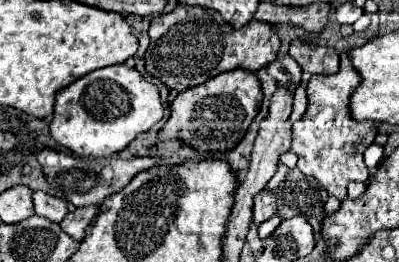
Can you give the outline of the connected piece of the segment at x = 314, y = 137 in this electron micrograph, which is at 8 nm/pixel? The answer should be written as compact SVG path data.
M348 47L340 57L340 71L334 75L314 75L308 81L308 109L304 117L292 127L292 147L290 151L298 155L298 169L304 175L318 179L324 189L338 197L346 197L346 185L350 181L366 181L370 177L362 155L370 143L374 143L376 121L356 121L350 113L350 97L360 85L362 77L352 67L350 59L352 47Z

